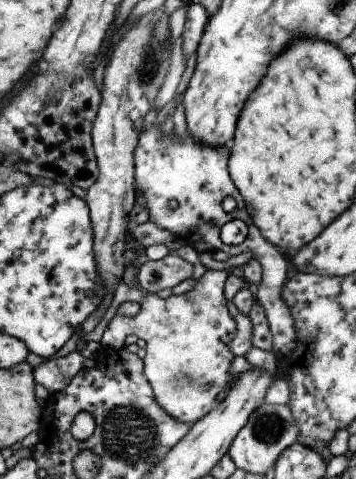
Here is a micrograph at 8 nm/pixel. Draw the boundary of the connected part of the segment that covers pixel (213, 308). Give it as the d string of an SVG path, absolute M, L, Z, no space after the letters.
M207 270L198 280L198 285L186 295L174 295L161 299L155 293L143 289L139 279L136 279L136 288L143 291L146 297L141 302L138 313L133 316L114 315L101 333L101 338L95 345L99 351L116 351L124 346L126 336L136 334L145 342L146 355L145 374L150 381L158 403L164 407L168 415L180 419L184 423L195 424L202 417L206 417L217 406L216 399L222 391L232 389L238 381L238 374L232 373L234 352L230 349L237 334L237 323L228 311L226 297L226 282L230 277L230 270Z

